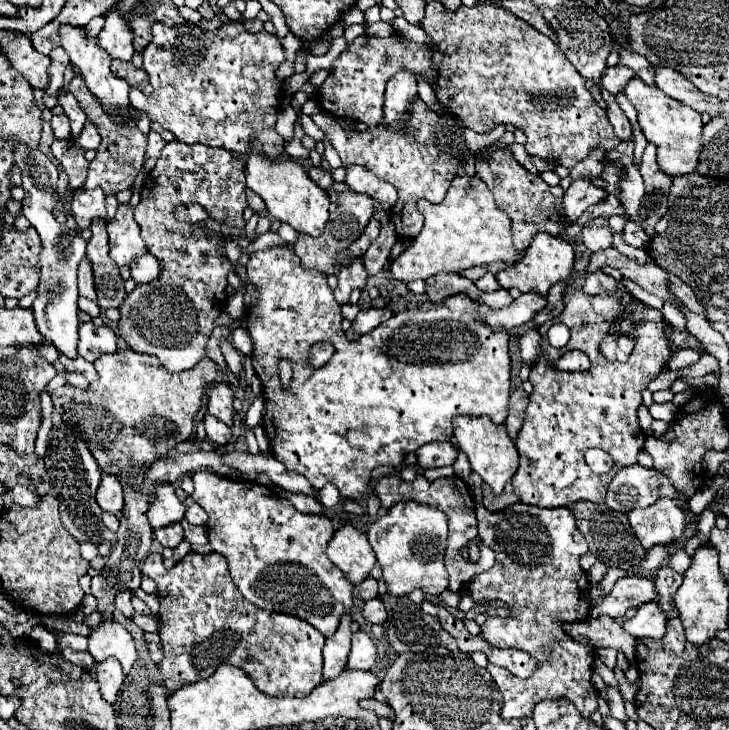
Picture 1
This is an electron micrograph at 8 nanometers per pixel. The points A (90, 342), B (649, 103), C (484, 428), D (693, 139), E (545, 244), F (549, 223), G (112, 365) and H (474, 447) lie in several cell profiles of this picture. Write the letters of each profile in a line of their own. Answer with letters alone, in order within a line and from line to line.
A
B D
C H
E
F
G

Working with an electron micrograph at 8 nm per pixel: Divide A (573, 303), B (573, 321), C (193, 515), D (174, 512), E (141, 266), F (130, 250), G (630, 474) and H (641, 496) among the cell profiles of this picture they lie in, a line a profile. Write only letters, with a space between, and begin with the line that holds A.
A B
C
D
E
F
G H

